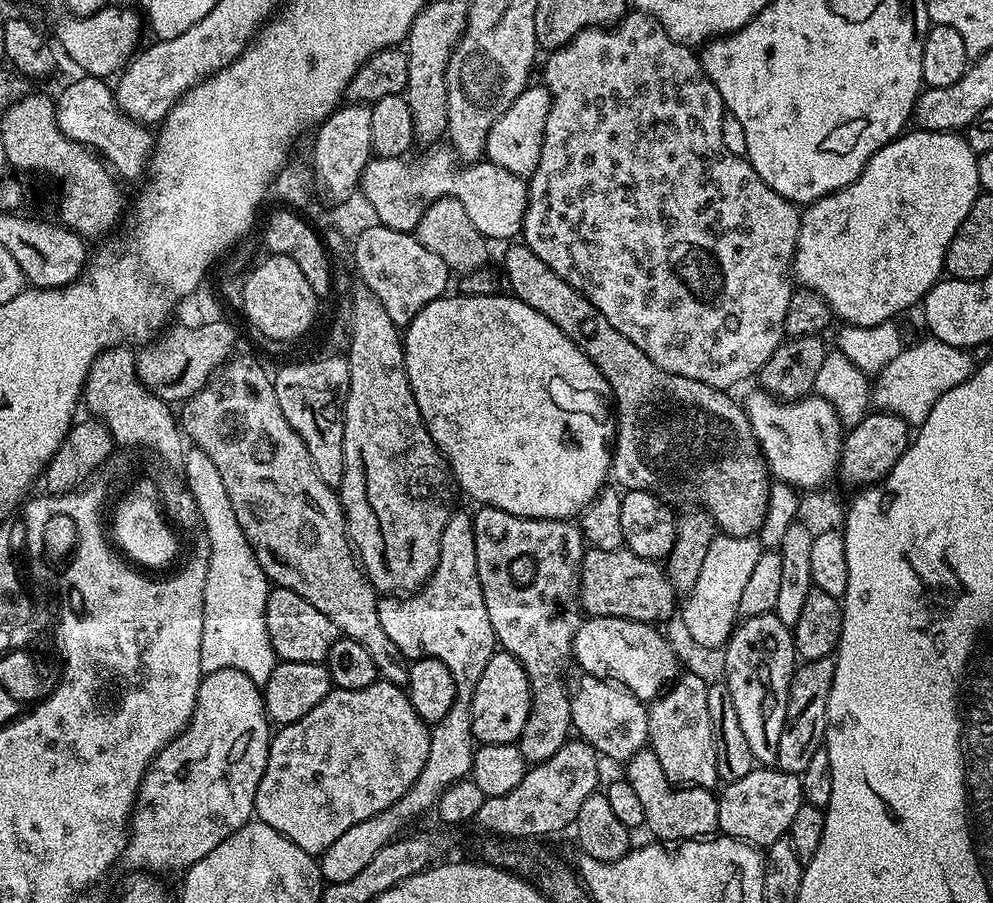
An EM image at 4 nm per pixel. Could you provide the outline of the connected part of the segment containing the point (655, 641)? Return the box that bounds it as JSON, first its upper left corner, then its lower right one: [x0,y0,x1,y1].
[572,616,678,702]

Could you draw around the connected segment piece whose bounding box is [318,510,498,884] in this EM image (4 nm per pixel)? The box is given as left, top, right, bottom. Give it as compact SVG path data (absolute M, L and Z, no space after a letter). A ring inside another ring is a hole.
M453 511L452 517L446 522L446 530L442 530L440 563L423 588L403 598L384 596L376 606L382 630L404 655L405 661L434 658L440 660L446 670L450 670L456 687L455 706L448 711L447 720L439 720L431 729L430 754L414 786L410 786L410 790L406 790L398 802L386 806L386 810L366 818L366 822L350 826L350 830L343 832L331 846L326 846L326 850L319 853L320 874L328 884L354 878L354 874L362 871L366 862L370 862L370 858L374 858L382 846L397 839L407 829L404 827L411 820L418 819L423 812L431 813L440 795L451 784L465 779L471 773L474 740L465 710L471 709L474 686L478 686L478 678L482 678L482 670L486 670L486 662L490 662L498 645L494 626L490 626L490 614L486 614L482 586L478 582L472 516L460 511Z

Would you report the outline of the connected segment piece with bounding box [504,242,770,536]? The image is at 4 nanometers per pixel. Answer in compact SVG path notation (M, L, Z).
M512 242L507 245L508 248L504 252L504 272L508 275L508 284L511 295L518 297L522 302L526 302L526 306L534 306L534 310L538 310L538 314L546 314L546 318L550 318L550 322L554 322L558 326L558 330L562 330L562 334L566 334L575 342L580 349L590 358L590 362L594 362L594 366L598 366L600 373L608 380L608 384L612 388L612 402L614 405L614 443L612 446L612 466L610 469L611 479L621 489L633 492L634 490L642 490L654 494L659 500L665 500L667 504L673 506L699 506L708 511L714 518L717 529L726 536L756 536L766 518L767 500L770 487L770 473L768 465L764 463L764 456L760 453L760 445L757 444L754 434L752 433L752 423L748 420L748 413L744 411L739 403L735 404L731 400L727 391L711 388L706 386L706 382L698 382L694 378L682 378L678 374L670 374L666 370L662 370L662 366L658 366L654 362L650 362L650 358L646 358L646 354L642 354L642 350L638 350L638 346L634 346L634 342L630 342L630 338L626 338L626 334L618 334L618 330L614 330L614 326L610 326L610 322L606 322L606 318L596 309L582 293L574 290L574 286L570 286L570 282L566 282L562 278L558 278L558 274L554 274L554 270L550 270L550 266L546 266L546 262L542 262L542 258L538 258L538 254L534 254L534 250L530 250L527 244L523 242Z

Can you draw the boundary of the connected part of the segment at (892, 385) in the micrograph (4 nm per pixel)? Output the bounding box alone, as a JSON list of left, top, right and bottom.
[874,338,974,426]

